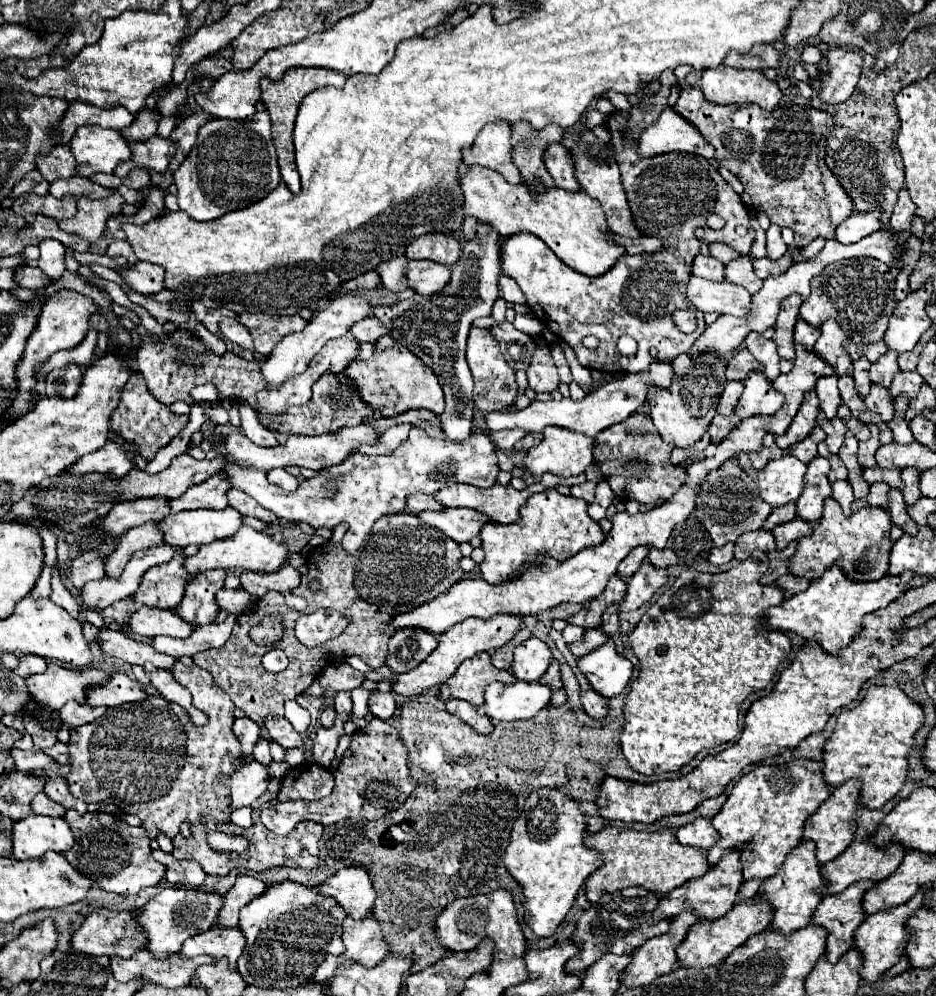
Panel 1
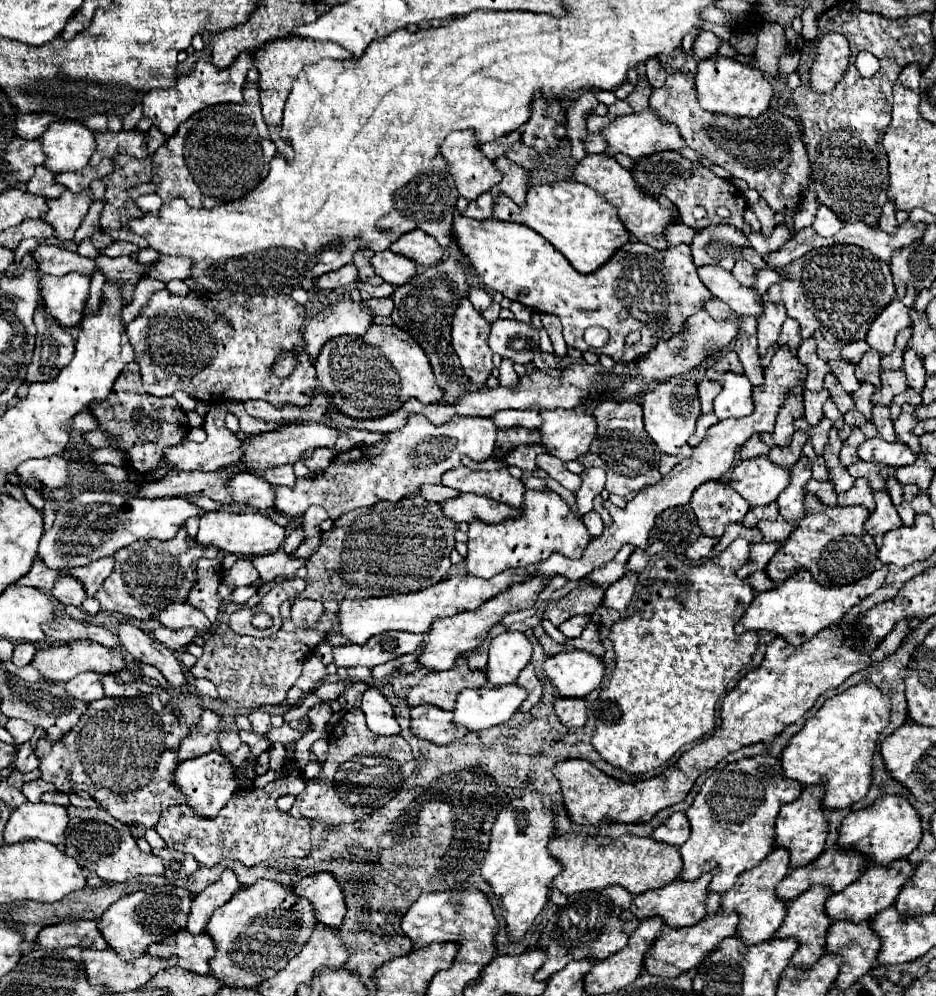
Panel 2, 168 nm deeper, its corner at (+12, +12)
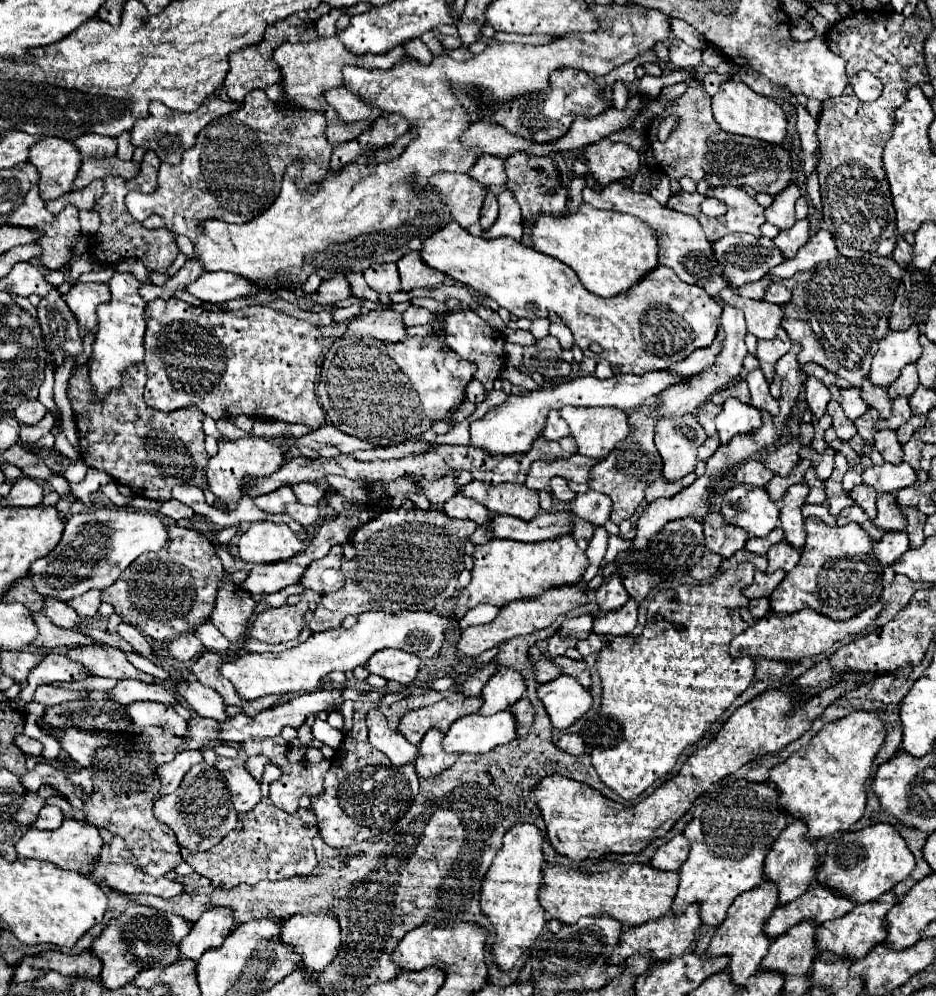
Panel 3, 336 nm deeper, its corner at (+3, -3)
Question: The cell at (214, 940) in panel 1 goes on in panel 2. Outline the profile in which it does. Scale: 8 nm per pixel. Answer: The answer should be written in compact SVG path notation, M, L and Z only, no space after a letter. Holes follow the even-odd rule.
M185 928L149 948L151 956L179 956L179 966L195 974L209 974L213 952L217 948L209 934L191 934Z

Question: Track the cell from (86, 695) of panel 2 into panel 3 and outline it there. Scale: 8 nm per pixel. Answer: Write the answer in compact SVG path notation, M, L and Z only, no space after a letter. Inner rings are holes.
M134 679L118 681L118 685L108 695L114 697L116 701L120 701L122 705L130 705L130 703L136 703L136 701L158 701L158 703L164 703L164 705L176 705L178 699L180 699L178 693L168 691L160 683L146 685L142 681L134 681Z

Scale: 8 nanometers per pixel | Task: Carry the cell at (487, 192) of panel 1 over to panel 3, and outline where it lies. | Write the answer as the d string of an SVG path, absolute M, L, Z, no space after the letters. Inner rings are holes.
M582 203L574 215L540 215L532 225L530 241L536 251L546 253L576 271L582 285L600 297L614 297L636 285L658 265L658 233L620 211L594 209Z

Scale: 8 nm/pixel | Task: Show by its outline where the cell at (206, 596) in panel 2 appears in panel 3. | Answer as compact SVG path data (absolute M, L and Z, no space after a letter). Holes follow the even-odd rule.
M226 579L226 583L218 589L218 595L216 595L216 605L214 605L214 611L212 611L212 615L210 615L210 621L212 621L212 625L214 625L214 627L216 627L216 629L218 629L218 631L220 631L220 633L222 633L222 635L230 641L231 648L233 647L231 650L236 650L242 647L248 652L278 653L280 651L296 647L296 645L303 643L308 639L308 637L310 637L310 635L312 635L310 628L304 628L296 639L280 644L267 644L256 639L249 638L248 633L246 633L246 627L248 627L248 623L252 621L254 609L256 609L256 601L254 601L254 597L252 597L248 591L244 591L242 587L234 585L232 581L228 581L228 579Z

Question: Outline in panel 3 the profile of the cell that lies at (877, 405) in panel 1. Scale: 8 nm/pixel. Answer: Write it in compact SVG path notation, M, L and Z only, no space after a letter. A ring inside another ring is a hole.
M868 409L862 417L858 417L854 421L854 425L858 429L858 435L864 439L866 445L874 445L874 421L876 419L878 419L878 411Z

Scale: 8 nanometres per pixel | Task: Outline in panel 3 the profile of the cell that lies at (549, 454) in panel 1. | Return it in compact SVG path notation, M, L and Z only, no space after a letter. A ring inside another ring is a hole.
M562 407L560 415L570 427L570 435L578 443L578 453L594 459L606 459L606 455L616 447L618 441L626 439L628 415L618 407Z

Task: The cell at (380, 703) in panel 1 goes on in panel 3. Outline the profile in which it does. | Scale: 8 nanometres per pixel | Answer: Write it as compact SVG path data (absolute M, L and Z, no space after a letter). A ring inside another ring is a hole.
M370 709L368 711L366 723L368 723L370 743L378 751L382 751L390 759L390 763L394 763L394 765L406 765L406 763L414 763L416 761L418 747L412 745L412 743L408 743L398 731L392 731L388 727L386 717L378 709Z

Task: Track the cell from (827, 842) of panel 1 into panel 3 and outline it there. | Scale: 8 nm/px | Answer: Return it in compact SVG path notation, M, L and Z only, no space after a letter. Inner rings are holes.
M792 821L774 841L770 853L766 855L764 863L764 879L772 881L778 887L778 905L786 905L792 899L800 897L810 883L814 881L816 875L816 865L818 865L818 855L814 851L814 845L804 837L806 835L806 825L802 821Z

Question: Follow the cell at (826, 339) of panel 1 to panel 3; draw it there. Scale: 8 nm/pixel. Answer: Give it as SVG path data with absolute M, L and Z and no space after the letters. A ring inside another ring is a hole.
M808 377L806 381L806 403L812 415L818 419L826 413L826 405L830 401L830 391L826 385L822 385L818 379Z

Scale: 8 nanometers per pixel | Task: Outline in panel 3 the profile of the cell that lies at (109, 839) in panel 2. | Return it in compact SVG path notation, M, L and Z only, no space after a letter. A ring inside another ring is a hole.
M114 837L110 845L102 847L98 867L92 875L122 893L150 893L172 899L184 891L182 883L178 881L170 881L166 877L156 879L142 873L138 861L134 859L134 855L130 855L120 837Z

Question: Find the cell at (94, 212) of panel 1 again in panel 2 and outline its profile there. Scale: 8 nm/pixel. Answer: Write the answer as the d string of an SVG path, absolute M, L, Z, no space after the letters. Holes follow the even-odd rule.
M65 190L57 200L49 200L49 212L41 218L55 228L55 236L59 240L73 240L77 224L85 218L91 202L91 190L79 194Z

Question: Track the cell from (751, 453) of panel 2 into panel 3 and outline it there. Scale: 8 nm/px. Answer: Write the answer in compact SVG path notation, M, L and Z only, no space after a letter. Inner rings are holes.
M748 459L744 465L738 467L738 471L734 475L734 479L738 483L756 485L756 487L764 487L772 477L774 477L774 473L770 469L766 469L764 463L758 459Z

